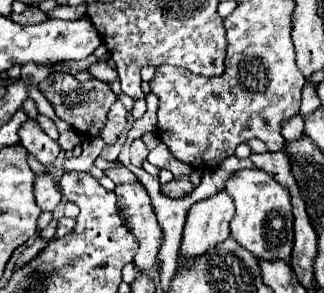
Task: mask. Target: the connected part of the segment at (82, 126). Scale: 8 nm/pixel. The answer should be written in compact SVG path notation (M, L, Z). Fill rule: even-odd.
M52 72L38 88L46 96L46 100L54 106L56 114L86 136L100 134L102 126L106 124L106 114L108 114L110 106L116 102L116 94L110 90L110 86L106 82L96 80L96 78L78 82L72 74L66 74L66 72Z

